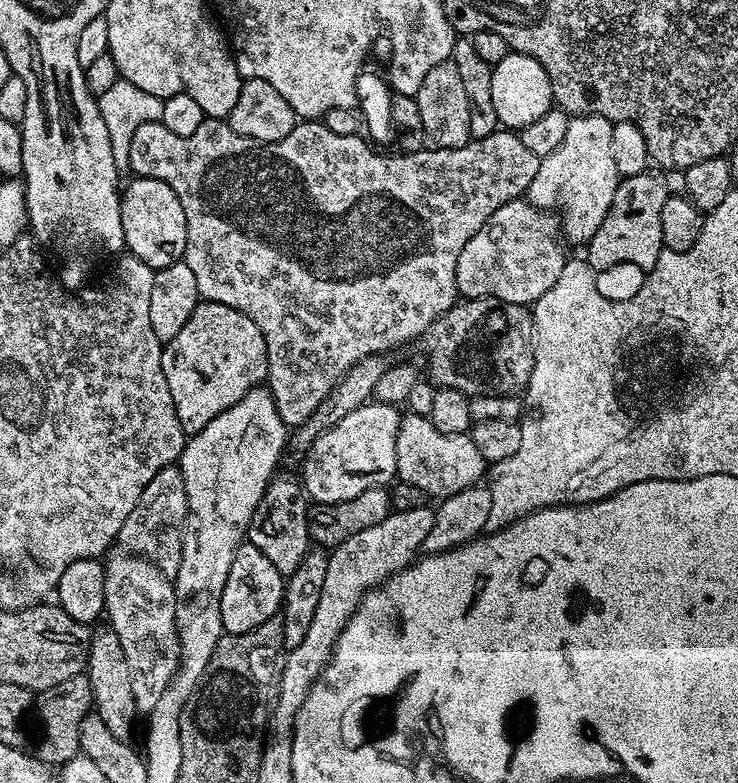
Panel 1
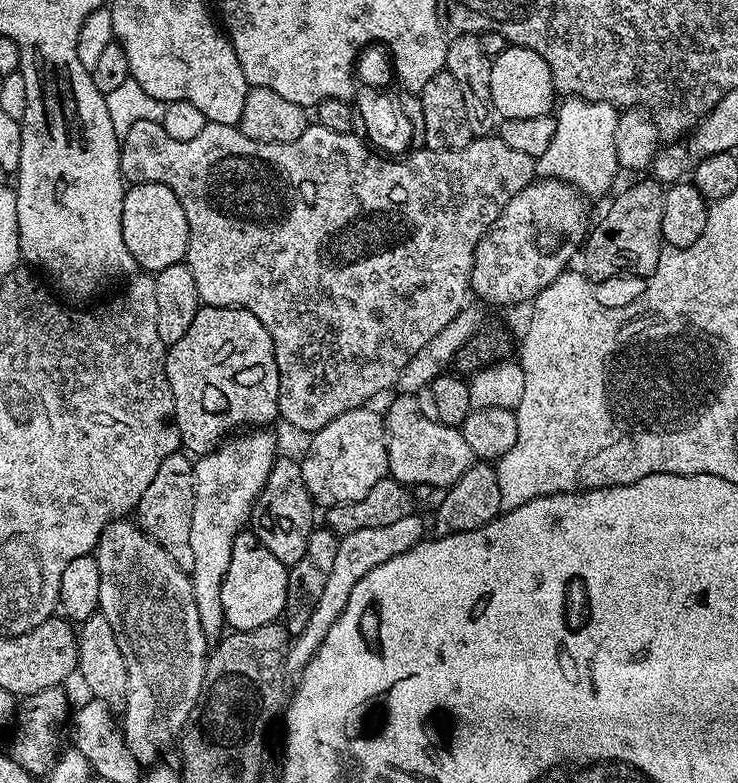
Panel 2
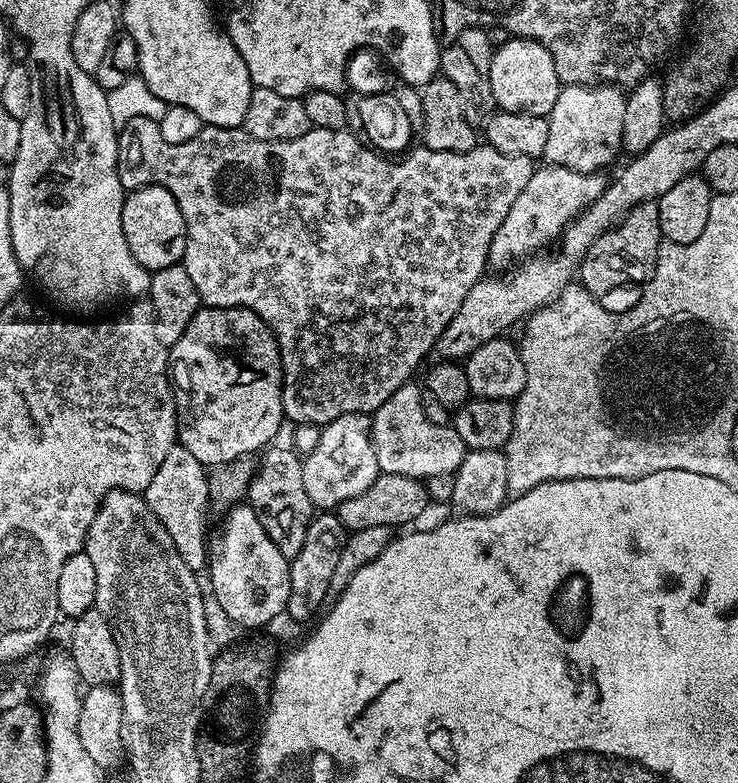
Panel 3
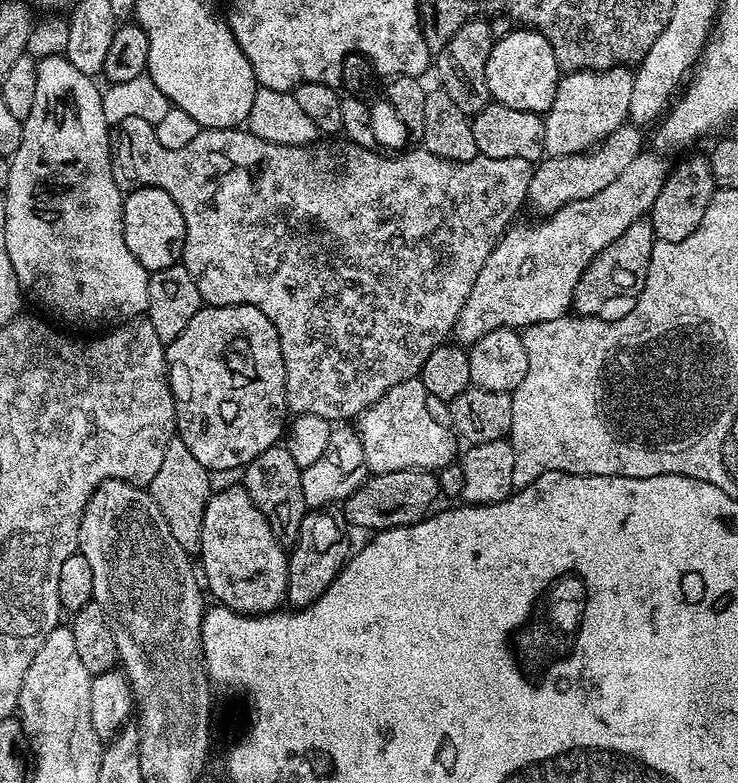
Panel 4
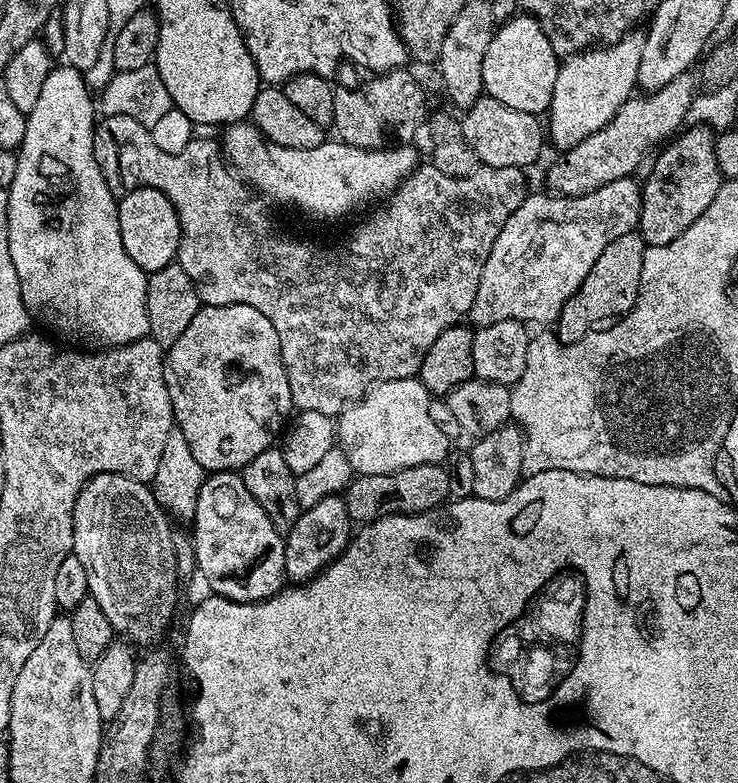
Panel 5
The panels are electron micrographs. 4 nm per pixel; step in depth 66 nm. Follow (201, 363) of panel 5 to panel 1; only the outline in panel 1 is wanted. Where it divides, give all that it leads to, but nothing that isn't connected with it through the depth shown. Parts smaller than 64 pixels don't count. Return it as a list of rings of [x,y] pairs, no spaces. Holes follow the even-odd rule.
[[[213,300],[197,304],[194,314],[190,314],[190,322],[163,345],[163,350],[162,374],[166,374],[166,386],[170,386],[174,410],[185,434],[200,432],[218,414],[238,403],[251,388],[263,385],[268,374],[268,351],[262,330],[246,314]]]

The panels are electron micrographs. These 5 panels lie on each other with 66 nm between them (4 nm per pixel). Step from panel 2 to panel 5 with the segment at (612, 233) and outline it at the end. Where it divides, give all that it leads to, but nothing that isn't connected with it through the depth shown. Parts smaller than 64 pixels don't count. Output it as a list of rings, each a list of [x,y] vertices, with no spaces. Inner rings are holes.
[[[633,230],[622,234],[622,238],[614,238],[614,242],[610,242],[610,246],[606,246],[606,250],[598,254],[598,262],[590,266],[590,274],[586,274],[582,286],[578,286],[578,290],[568,299],[560,315],[558,335],[563,343],[572,344],[575,340],[581,340],[601,322],[609,318],[619,318],[636,305],[636,295],[640,293],[645,247],[639,231]]]

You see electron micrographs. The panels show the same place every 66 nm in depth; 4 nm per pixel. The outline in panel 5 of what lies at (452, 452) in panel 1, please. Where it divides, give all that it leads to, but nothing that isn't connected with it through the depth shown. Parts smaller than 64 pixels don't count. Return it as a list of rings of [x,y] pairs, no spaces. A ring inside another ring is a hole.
[[[419,378],[411,380],[391,380],[375,383],[355,404],[348,405],[335,421],[335,439],[339,447],[348,454],[353,473],[369,476],[370,474],[390,474],[410,466],[423,464],[444,464],[449,459],[448,444],[450,438],[438,430],[430,418],[430,402],[433,397],[422,386]]]

